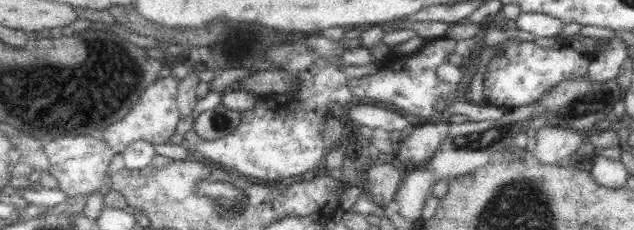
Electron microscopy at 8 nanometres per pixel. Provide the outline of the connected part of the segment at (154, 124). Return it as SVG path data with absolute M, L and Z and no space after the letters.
M171 76L156 79L142 93L139 102L125 115L119 122L109 125L104 131L103 140L108 142L112 151L121 154L125 147L133 141L148 141L151 144L161 144L172 142L173 133L180 121L178 112L177 97L179 92L179 82Z

